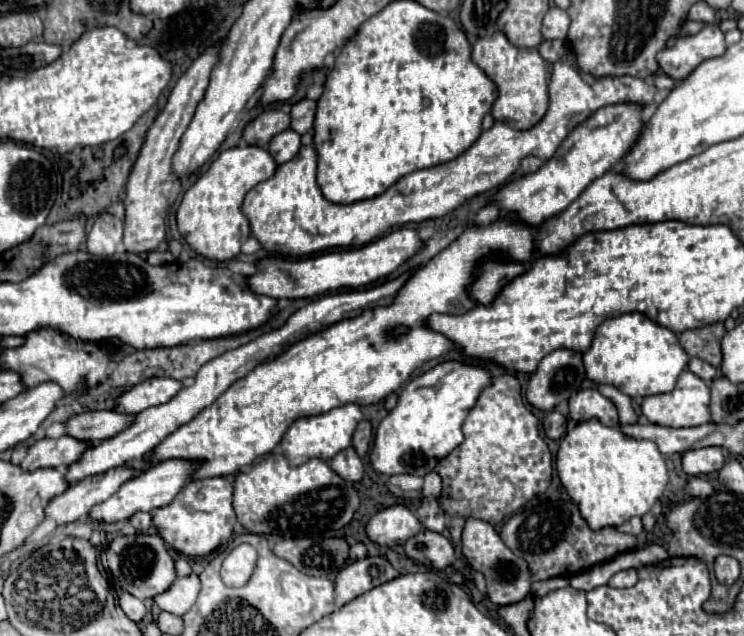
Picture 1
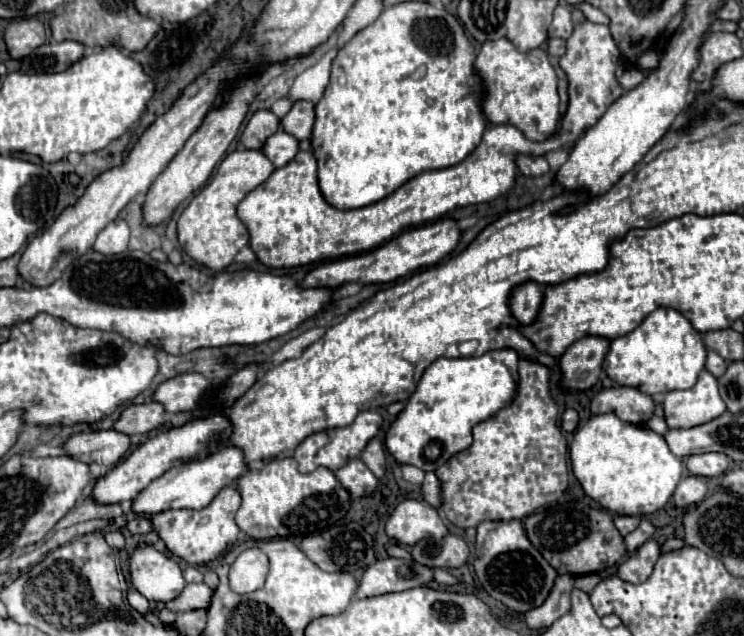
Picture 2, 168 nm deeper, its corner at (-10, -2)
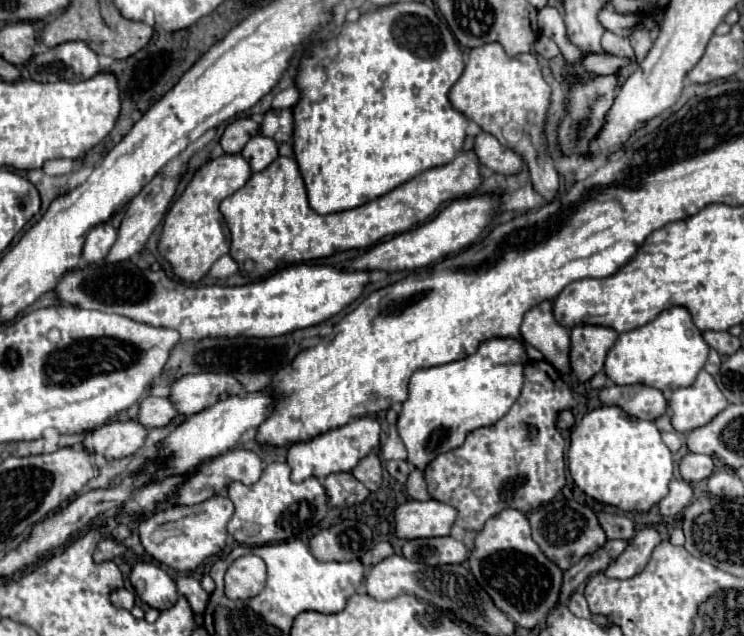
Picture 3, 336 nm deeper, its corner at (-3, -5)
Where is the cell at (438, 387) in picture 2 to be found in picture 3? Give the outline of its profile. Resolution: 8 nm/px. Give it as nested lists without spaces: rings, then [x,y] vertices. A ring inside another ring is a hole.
[[[489,338],[481,342],[475,354],[461,360],[417,370],[409,382],[409,398],[397,420],[397,432],[407,446],[409,462],[425,470],[439,454],[465,442],[471,430],[491,426],[519,398],[525,382],[523,366],[527,362],[527,346],[519,338]]]

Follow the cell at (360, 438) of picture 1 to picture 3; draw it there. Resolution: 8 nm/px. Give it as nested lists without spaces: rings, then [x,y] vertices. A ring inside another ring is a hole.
[[[367,456],[363,458],[355,470],[353,470],[353,476],[363,482],[367,486],[369,492],[377,492],[379,486],[381,486],[381,478],[383,478],[383,468],[381,468],[381,462],[377,456]]]

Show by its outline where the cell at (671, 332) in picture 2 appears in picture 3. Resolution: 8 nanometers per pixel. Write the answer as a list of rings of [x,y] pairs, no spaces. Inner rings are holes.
[[[673,306],[663,310],[653,322],[619,334],[607,354],[605,374],[615,384],[645,384],[669,392],[669,388],[691,386],[703,368],[707,354],[709,346],[703,340],[701,330],[693,324],[689,310],[685,306]]]

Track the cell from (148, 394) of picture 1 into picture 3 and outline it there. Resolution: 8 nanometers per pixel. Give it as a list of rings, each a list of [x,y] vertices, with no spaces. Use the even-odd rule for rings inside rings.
[[[201,372],[175,380],[169,398],[181,414],[191,416],[213,406],[221,398],[235,396],[239,392],[243,392],[243,386],[239,380],[231,378],[231,374]]]

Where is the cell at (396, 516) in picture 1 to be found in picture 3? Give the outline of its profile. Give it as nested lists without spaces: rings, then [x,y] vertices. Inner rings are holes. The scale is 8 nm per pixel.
[[[409,500],[395,512],[395,534],[399,538],[433,538],[449,536],[457,510],[435,500]]]

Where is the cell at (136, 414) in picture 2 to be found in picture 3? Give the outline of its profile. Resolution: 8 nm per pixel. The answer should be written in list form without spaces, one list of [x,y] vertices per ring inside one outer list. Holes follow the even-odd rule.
[[[147,396],[139,408],[139,422],[143,426],[167,426],[179,412],[169,396]]]

